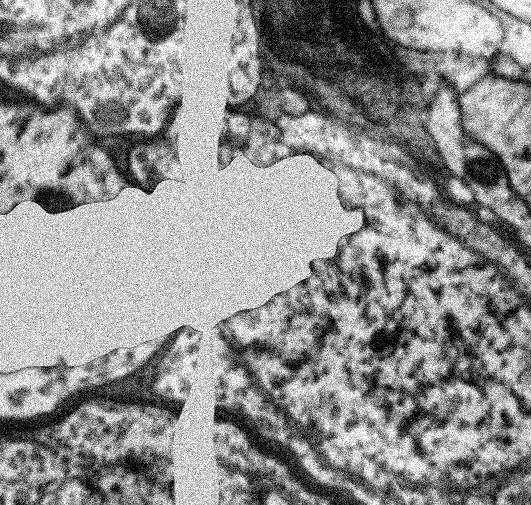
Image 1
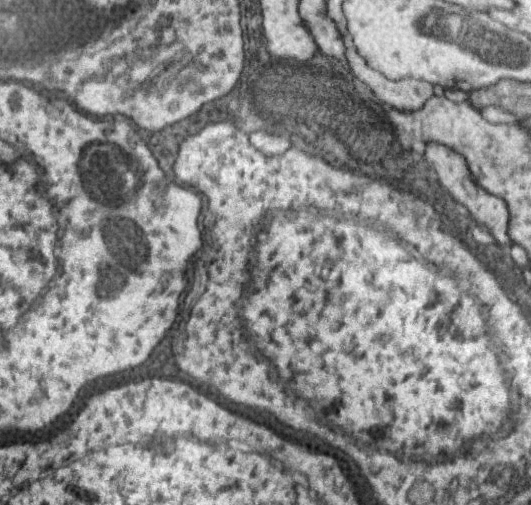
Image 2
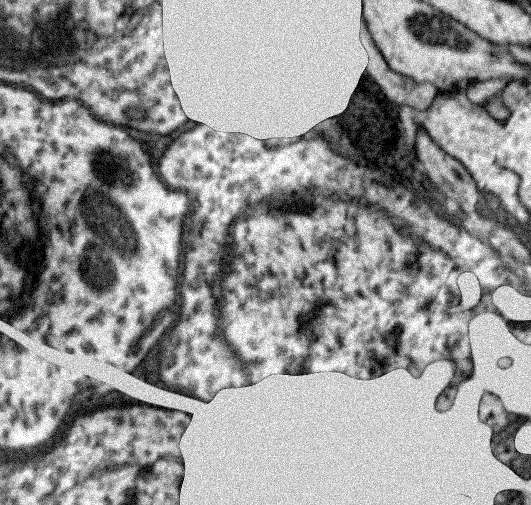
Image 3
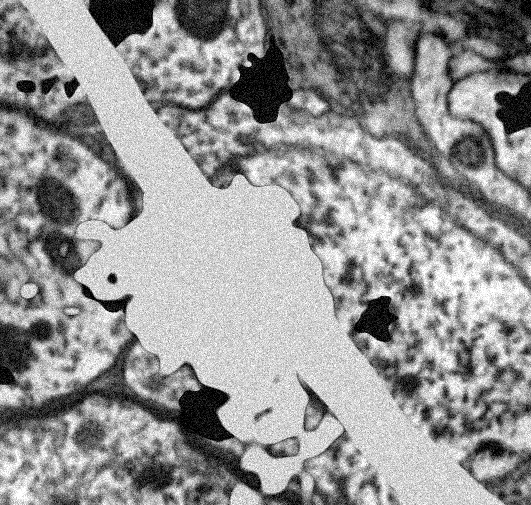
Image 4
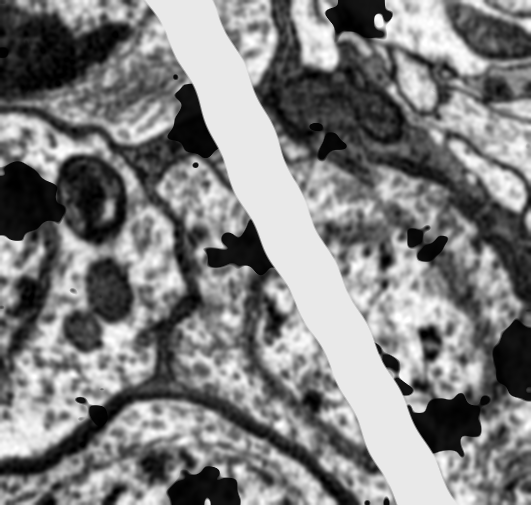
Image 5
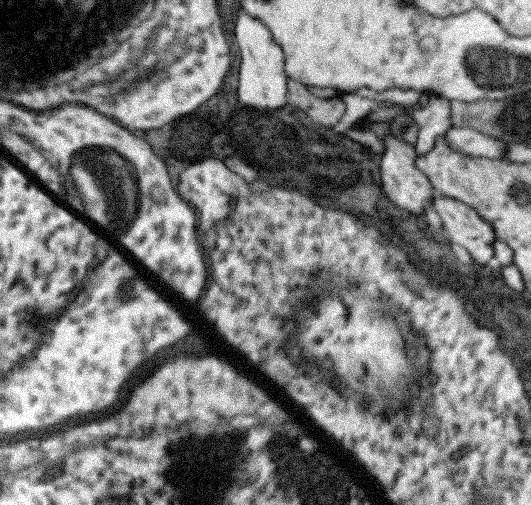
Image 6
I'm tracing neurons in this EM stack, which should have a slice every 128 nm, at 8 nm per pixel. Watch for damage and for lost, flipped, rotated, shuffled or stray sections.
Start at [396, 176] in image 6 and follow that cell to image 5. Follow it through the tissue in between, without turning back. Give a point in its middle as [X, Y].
[417, 85]

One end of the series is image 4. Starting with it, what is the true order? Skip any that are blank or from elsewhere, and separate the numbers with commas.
4, 1, 3, 2, 5, 6

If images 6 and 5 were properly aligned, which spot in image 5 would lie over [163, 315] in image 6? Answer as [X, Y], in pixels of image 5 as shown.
[126, 367]

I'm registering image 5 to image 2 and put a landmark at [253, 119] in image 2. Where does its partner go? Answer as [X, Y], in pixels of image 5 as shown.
[287, 111]

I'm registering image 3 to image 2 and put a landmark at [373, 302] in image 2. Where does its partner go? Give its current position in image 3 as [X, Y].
[372, 304]

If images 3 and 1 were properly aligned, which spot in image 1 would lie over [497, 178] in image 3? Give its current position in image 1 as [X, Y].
[503, 211]

